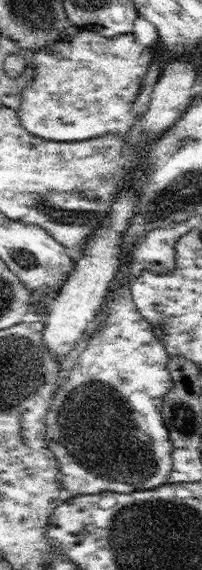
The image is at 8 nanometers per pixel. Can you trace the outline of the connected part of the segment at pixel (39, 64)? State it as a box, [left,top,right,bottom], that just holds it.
[16,30,154,142]

